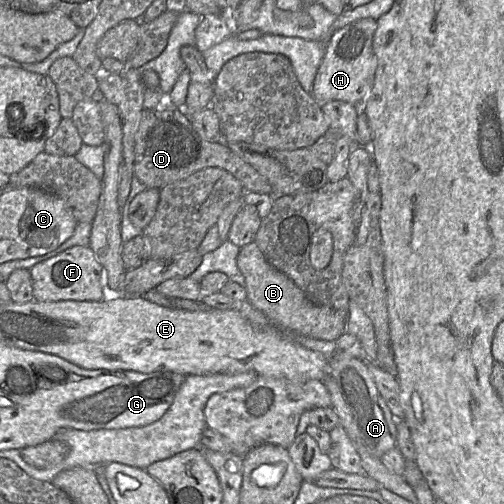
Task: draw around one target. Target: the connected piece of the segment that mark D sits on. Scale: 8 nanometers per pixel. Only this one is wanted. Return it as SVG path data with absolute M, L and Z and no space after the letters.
M183 108L143 111L135 134L134 176L147 188L161 189L208 167L218 167L230 172L241 182L245 191L273 195L268 180L232 152L226 143L203 138Z

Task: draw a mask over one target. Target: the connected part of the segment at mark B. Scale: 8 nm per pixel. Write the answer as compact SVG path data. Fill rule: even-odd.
M254 241L240 248L237 256L237 266L245 279L247 300L254 308L265 314L280 330L291 330L304 336L325 341L336 341L346 331L345 317L328 306L317 305L311 302L289 277L274 268L266 260Z

